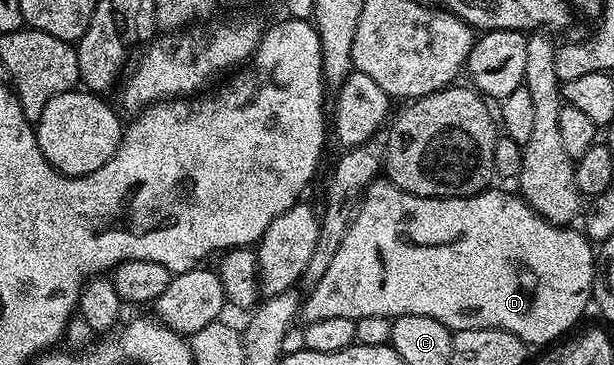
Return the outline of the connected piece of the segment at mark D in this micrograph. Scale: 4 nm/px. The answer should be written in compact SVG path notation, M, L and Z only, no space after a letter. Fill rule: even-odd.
M376 181L363 192L362 200L351 220L349 229L329 264L325 269L325 277L310 288L311 291L301 303L301 315L307 323L325 321L325 317L349 317L350 319L391 319L397 315L420 315L433 317L433 321L441 321L441 325L451 328L452 332L465 329L501 329L516 335L522 343L556 342L558 335L566 336L571 326L587 311L587 303L592 302L595 289L595 269L597 266L597 251L592 240L588 239L582 230L574 231L571 225L548 223L542 215L527 204L518 194L506 195L503 191L488 189L479 195L470 195L468 199L426 199L413 193L395 187L390 181Z

